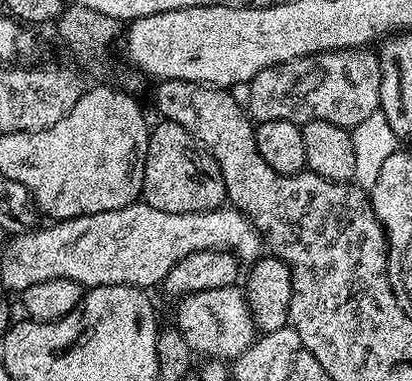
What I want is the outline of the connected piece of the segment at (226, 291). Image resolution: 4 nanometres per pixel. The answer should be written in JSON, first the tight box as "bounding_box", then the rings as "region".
{"bounding_box":[175,285,255,358],"region":[[[237,285],[187,293],[176,304],[178,305],[175,328],[181,332],[183,339],[187,339],[194,354],[201,356],[202,353],[202,358],[238,357],[243,355],[243,351],[247,351],[249,344],[255,340],[255,326],[245,302],[245,294]]]}

